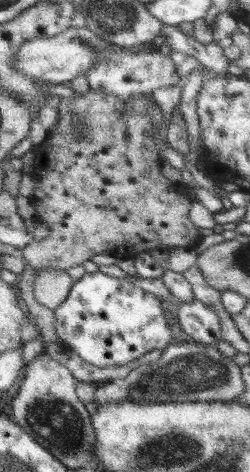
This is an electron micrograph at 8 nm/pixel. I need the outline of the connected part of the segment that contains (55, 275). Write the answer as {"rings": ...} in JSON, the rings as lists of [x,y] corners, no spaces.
{"rings":[[[42,269],[34,286],[35,299],[46,308],[56,310],[70,293],[73,280],[66,271]]]}

